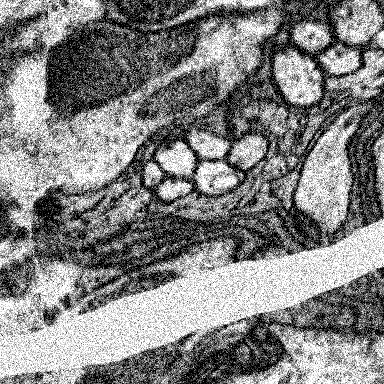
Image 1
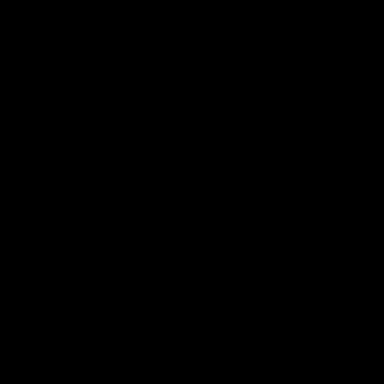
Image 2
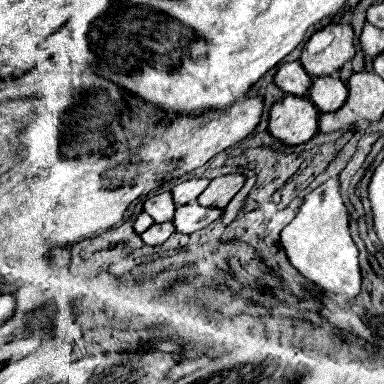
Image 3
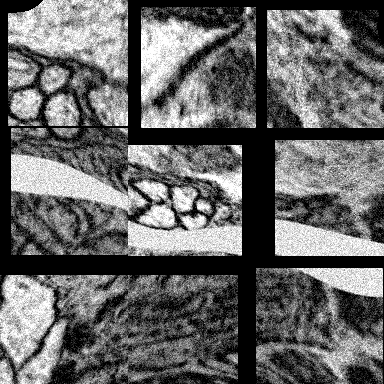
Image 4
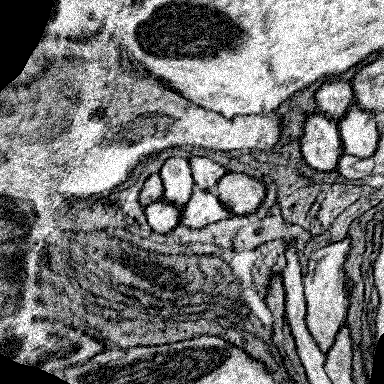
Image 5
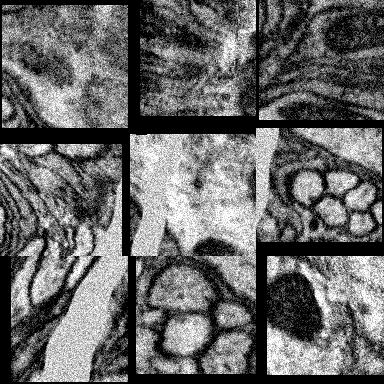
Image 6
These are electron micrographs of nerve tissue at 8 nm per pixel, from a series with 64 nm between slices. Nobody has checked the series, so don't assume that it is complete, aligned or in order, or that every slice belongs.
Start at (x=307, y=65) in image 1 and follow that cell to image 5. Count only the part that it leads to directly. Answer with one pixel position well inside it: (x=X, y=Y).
(x=319, y=146)

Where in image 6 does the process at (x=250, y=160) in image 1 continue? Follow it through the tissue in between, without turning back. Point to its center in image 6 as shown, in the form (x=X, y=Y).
(x=307, y=187)

